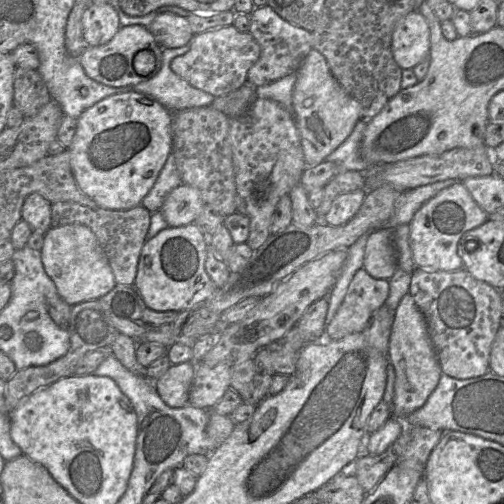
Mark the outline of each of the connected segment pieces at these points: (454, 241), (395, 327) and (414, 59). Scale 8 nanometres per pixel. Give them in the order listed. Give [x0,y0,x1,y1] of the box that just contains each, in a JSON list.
[[410,182,488,271],[387,292,443,419],[391,12,430,69]]

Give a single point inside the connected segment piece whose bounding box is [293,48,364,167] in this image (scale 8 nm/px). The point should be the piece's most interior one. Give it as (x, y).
(325, 114)

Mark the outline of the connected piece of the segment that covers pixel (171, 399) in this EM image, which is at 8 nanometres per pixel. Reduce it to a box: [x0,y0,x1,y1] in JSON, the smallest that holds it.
[154,362,196,408]

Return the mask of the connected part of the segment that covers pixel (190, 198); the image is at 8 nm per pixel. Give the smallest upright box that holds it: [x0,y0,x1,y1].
[160,184,204,227]

